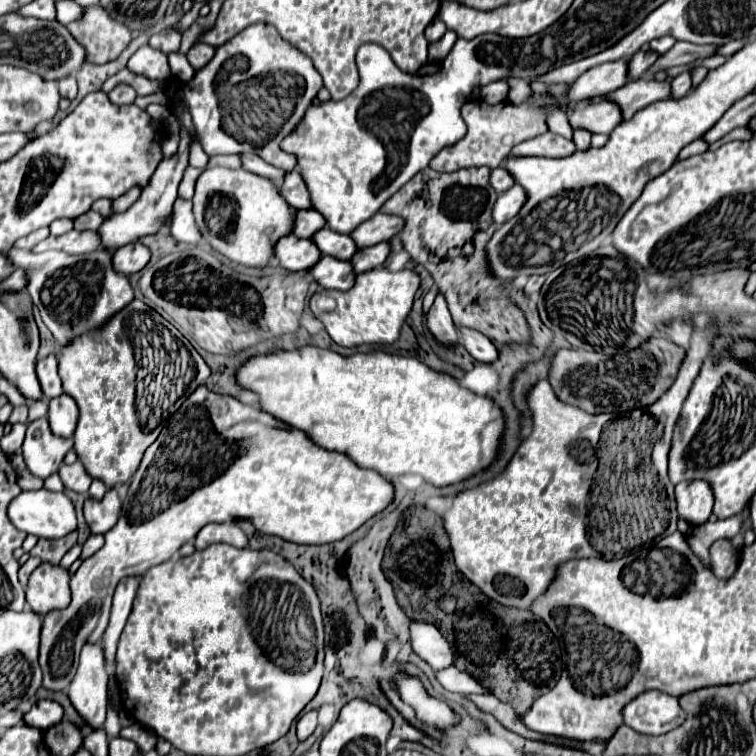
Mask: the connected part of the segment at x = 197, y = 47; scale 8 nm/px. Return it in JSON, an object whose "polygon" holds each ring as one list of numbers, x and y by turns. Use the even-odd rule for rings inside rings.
{"polygon":[[196,42,190,50,188,50,188,62,192,68,202,68,204,64,208,64,208,60,214,56,214,46,208,46,204,42]]}

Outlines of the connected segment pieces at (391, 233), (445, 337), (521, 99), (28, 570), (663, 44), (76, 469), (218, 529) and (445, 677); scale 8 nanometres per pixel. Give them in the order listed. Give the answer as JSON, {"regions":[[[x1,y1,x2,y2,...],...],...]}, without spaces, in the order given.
{"regions":[[[376,214,368,222,360,224,354,232,352,238,358,248,368,248,380,242,390,242,394,236,404,230,404,220,400,216,390,216,390,214]],[[438,294,434,300,434,306,428,312,428,330,444,344,456,344,458,342,458,332,454,328,448,304,444,294]],[[508,80,512,84,512,90,510,90,510,96,508,100,512,104,524,104,530,96,532,96,532,90,530,86,526,84,526,80]],[[28,558,22,566,20,566,20,572,18,572,18,576,20,576,20,582,22,582,22,586,26,586,26,582,28,582,28,576,36,570,40,566,40,558]],[[666,35,665,37,652,40,650,42,650,49,659,53,659,55,663,55,672,48,675,42,676,40,672,36]],[[80,462,62,464,58,474,60,474,66,488,70,488,74,492,88,492,92,478,88,478,88,472,84,470,84,466,80,466]],[[208,524,196,534,196,550,204,550,210,544,226,542,234,548,244,548,248,544,246,534,236,524]],[[448,668,448,670,440,670,438,674,440,684,450,690,450,692,460,692,460,694,492,694,486,690,486,686,480,686,480,682,476,682,476,678,468,676,466,672,460,672,458,668]]]}

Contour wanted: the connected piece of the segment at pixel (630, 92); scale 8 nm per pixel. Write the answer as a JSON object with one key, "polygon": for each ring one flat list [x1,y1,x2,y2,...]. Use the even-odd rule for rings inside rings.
{"polygon":[[638,78,638,80,630,80,620,90,616,90,614,94,608,94,604,98,614,100,622,108,624,120,630,120,638,110,646,108,648,104,670,98,670,84,666,80,656,82,656,80]]}

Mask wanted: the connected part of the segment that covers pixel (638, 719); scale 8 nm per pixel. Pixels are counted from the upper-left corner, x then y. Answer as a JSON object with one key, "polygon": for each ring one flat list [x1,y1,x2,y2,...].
{"polygon":[[646,690,624,706,624,724,640,734,664,734,668,726,680,726,686,714,678,698,660,690]]}

